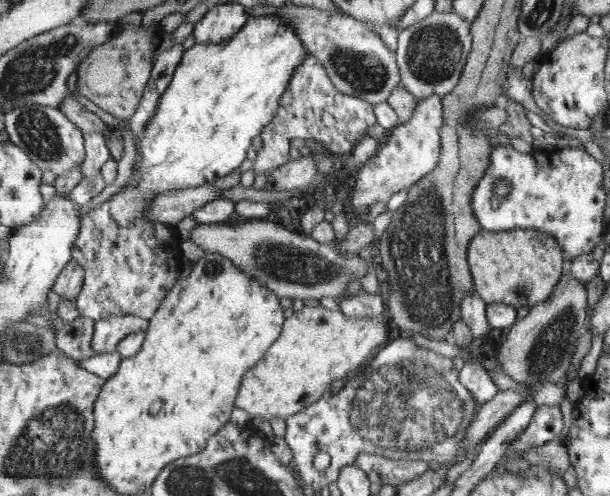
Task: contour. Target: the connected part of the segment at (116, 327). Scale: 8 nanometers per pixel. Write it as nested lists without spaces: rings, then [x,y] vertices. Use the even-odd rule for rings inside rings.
[[[113,316],[108,320],[98,320],[95,323],[92,350],[98,355],[114,353],[128,335],[147,331],[148,327],[148,320],[135,316]]]

